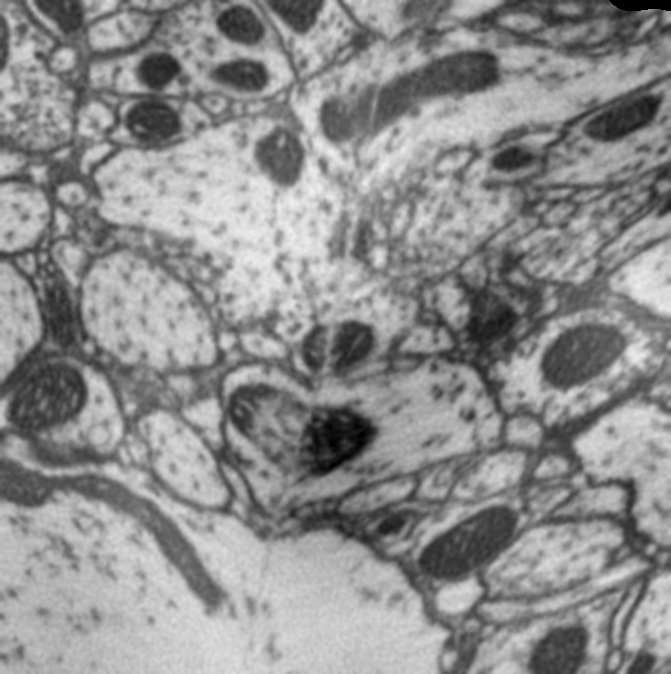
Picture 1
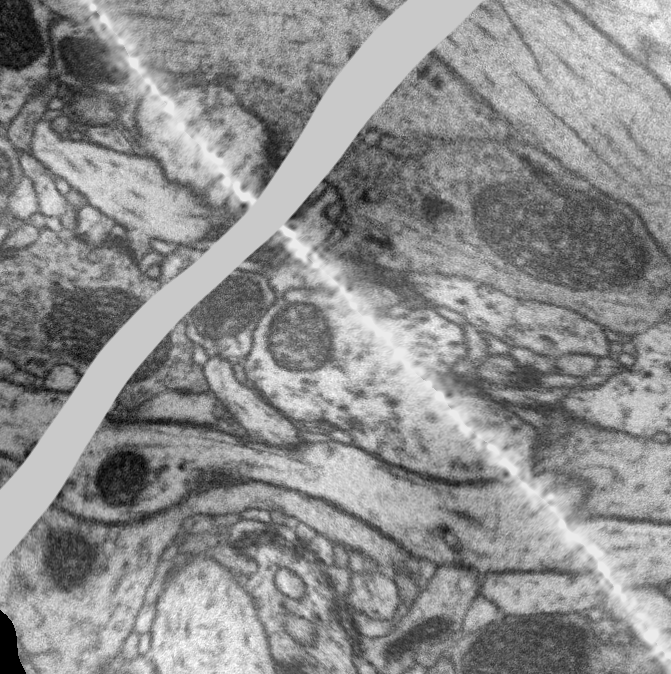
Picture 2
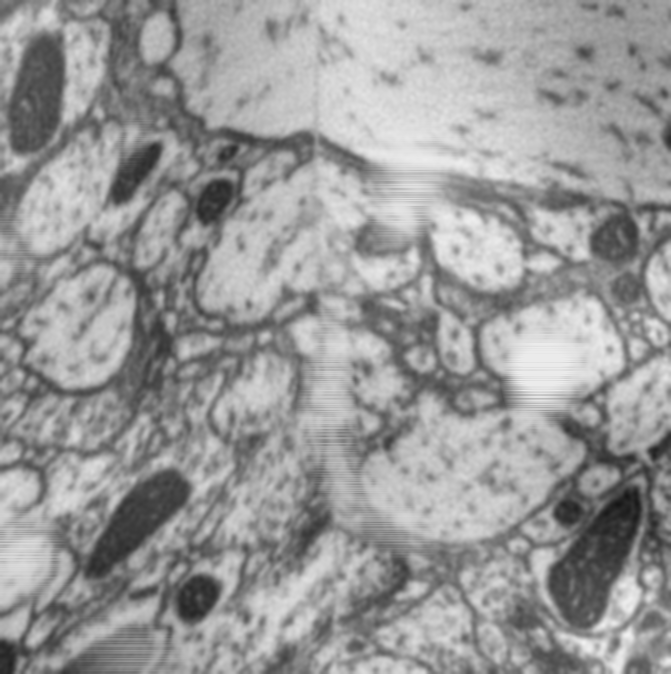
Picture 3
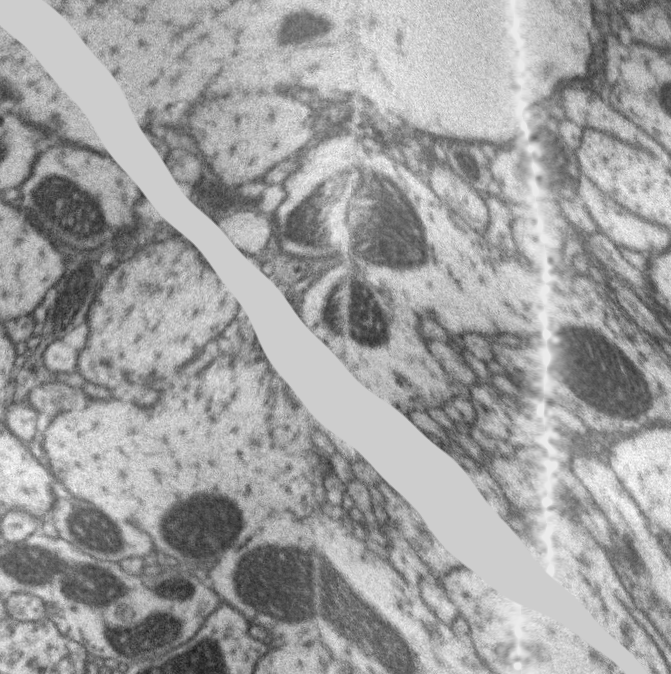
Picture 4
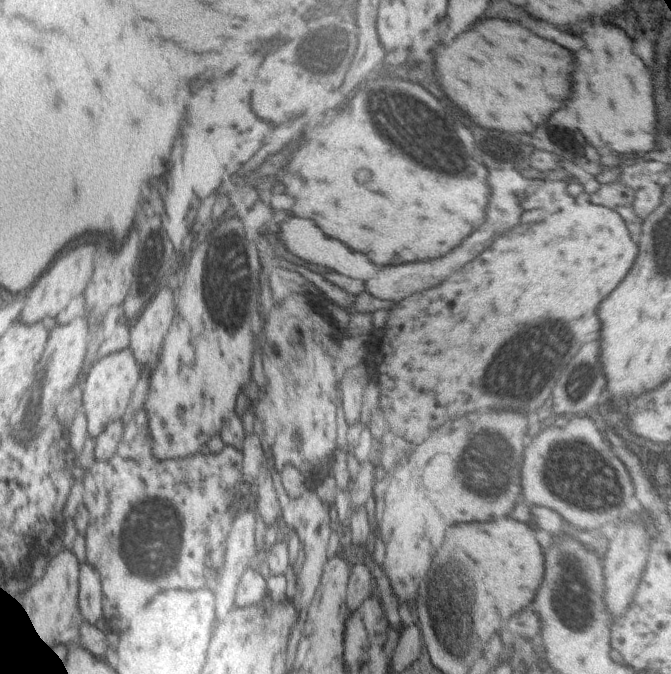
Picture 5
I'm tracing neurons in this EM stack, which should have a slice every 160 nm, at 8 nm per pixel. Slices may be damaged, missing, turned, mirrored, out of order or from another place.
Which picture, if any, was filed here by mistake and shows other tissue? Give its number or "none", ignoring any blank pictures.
2

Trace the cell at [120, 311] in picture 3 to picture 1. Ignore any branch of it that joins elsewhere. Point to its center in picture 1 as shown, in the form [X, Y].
[670, 458]

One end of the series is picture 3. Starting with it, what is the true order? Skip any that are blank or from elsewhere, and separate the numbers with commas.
3, 1, 4, 5

